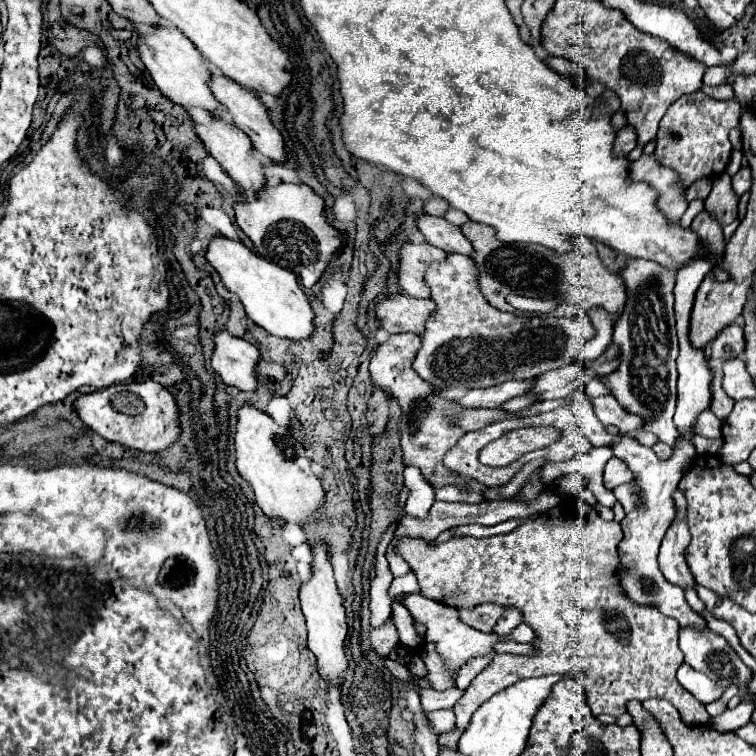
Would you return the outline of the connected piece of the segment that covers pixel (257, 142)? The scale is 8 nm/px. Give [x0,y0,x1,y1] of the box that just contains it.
[208,72,286,162]

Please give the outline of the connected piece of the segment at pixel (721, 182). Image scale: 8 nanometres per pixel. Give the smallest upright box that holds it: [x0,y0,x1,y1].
[704,172,738,228]

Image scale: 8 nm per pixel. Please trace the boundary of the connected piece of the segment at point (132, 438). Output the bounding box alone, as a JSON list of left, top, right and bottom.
[72,380,180,452]

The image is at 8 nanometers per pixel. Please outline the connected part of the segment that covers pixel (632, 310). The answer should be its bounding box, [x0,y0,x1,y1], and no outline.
[598,258,678,446]

